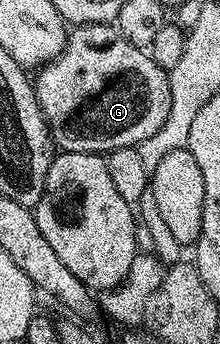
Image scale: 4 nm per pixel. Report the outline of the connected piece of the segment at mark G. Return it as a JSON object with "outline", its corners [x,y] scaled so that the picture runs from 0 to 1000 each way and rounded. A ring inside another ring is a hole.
{"outline":[[[486,67],[336,76],[309,93],[295,140],[164,218],[150,267],[223,366],[245,430],[277,439],[491,445],[532,427],[623,427],[723,381],[773,326],[777,259],[755,198],[723,192],[673,145],[595,131],[527,76]]]}

